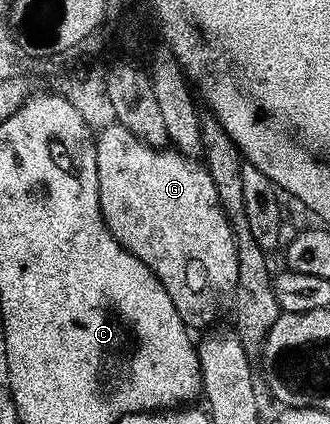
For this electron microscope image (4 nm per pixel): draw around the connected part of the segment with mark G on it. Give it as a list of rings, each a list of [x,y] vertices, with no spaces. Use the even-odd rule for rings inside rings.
[[[119,124],[99,133],[96,145],[106,227],[164,284],[187,327],[213,327],[238,290],[241,266],[231,215],[222,206],[216,180],[201,161],[174,148],[154,149]]]

